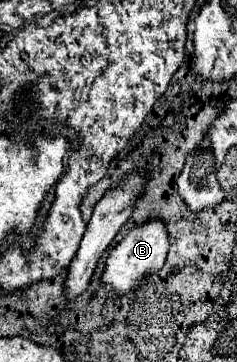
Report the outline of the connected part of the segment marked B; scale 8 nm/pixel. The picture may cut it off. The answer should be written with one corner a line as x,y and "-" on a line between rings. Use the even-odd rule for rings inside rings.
148,219
148,221
144,221
144,225
132,227
124,235
124,239
110,251
102,283
110,285
116,293
130,291
136,285
136,281
140,281
148,271
162,269
168,247
170,247
170,237
168,237
168,231
166,231
162,219

